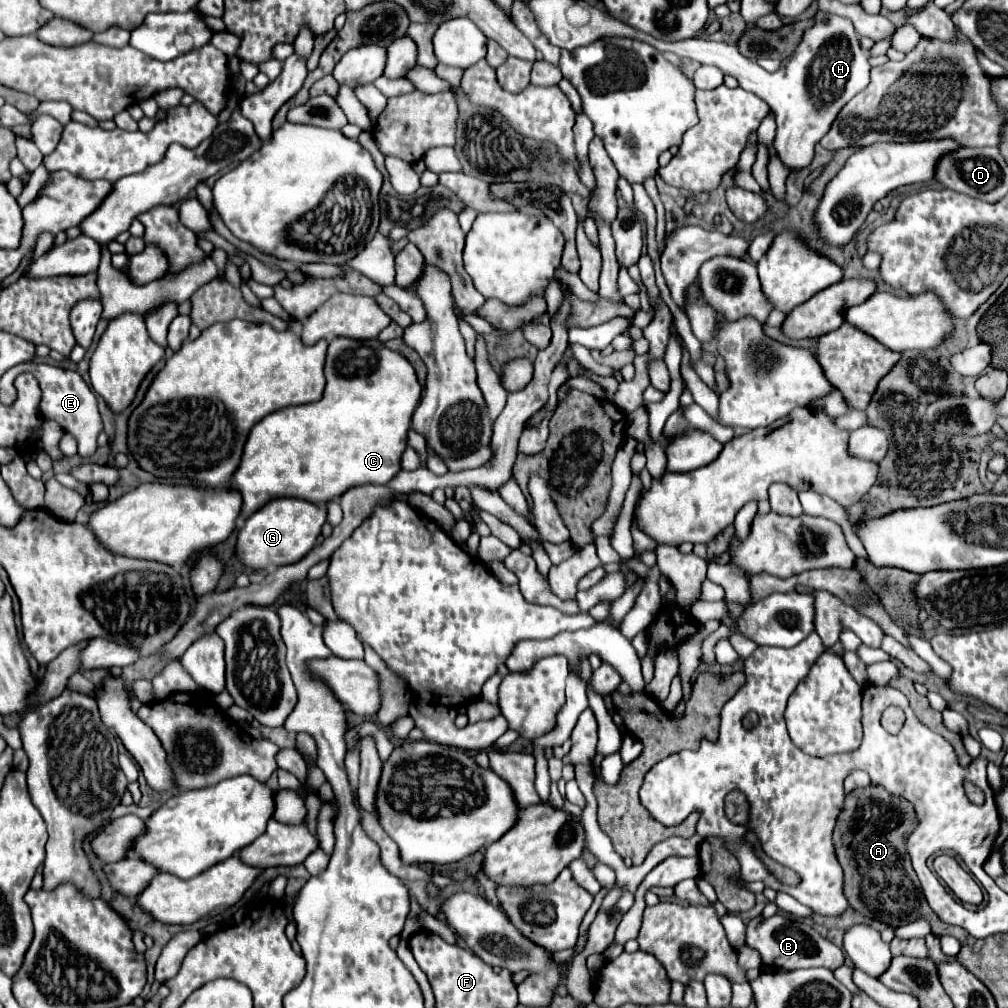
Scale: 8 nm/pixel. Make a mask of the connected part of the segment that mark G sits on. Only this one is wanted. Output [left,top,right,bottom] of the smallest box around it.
[238,498,326,570]

